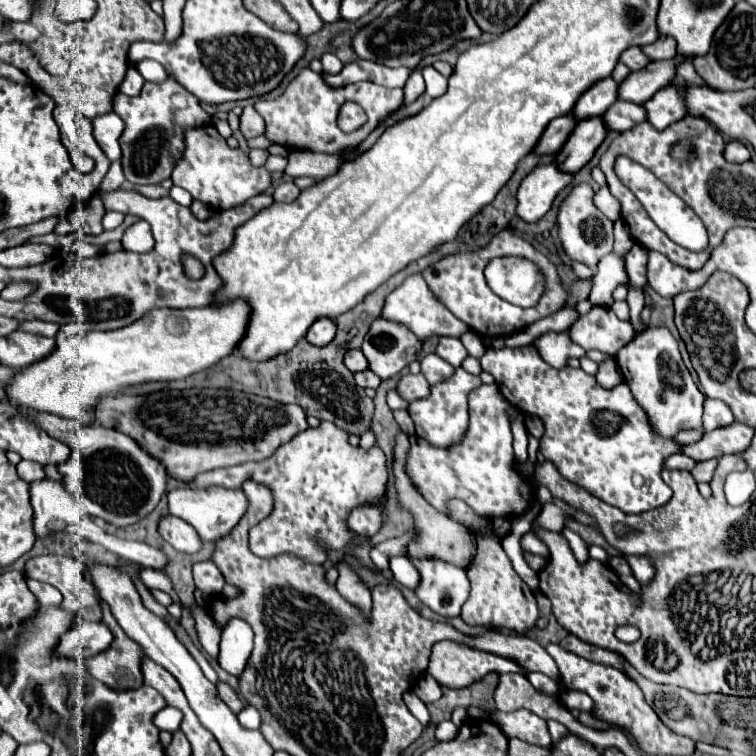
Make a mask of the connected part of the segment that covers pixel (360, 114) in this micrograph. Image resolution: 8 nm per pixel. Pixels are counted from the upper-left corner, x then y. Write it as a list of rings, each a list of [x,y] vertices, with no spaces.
[[[344,104],[338,114],[338,128],[342,132],[354,132],[366,122],[366,114],[356,104]]]

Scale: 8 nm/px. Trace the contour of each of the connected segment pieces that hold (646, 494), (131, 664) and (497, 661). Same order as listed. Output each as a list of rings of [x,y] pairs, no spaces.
[[[522,346],[522,348],[502,348],[502,350],[486,350],[486,354],[480,358],[482,370],[492,374],[502,396],[516,406],[518,410],[540,416],[544,422],[544,436],[540,438],[540,452],[544,458],[552,460],[560,474],[568,478],[570,482],[586,488],[590,494],[598,496],[600,500],[608,502],[610,506],[620,508],[622,512],[628,514],[640,514],[652,508],[658,508],[670,500],[670,488],[664,486],[660,472],[664,468],[664,460],[672,454],[686,454],[694,460],[710,460],[710,458],[720,458],[724,454],[738,454],[744,452],[754,436],[754,428],[742,426],[734,422],[732,426],[726,426],[722,430],[714,430],[704,434],[696,444],[690,446],[680,446],[680,444],[670,444],[670,440],[658,436],[652,430],[652,424],[646,416],[646,412],[638,406],[634,400],[630,386],[626,382],[606,390],[602,388],[594,376],[586,374],[582,368],[574,370],[570,366],[562,370],[554,370],[542,358],[538,358],[538,352],[532,346]]]
[[[99,596],[102,608],[102,621],[114,634],[110,650],[100,652],[86,660],[88,672],[114,690],[132,690],[142,686],[142,660],[144,650],[130,640],[111,613],[108,604]]]
[[[436,642],[432,646],[432,654],[430,654],[430,666],[428,666],[428,674],[432,674],[442,686],[446,688],[466,688],[472,682],[476,682],[478,678],[484,678],[490,672],[518,672],[518,674],[528,674],[528,670],[524,666],[520,666],[518,662],[514,664],[514,660],[510,658],[502,658],[498,654],[490,654],[490,652],[480,652],[456,642]]]

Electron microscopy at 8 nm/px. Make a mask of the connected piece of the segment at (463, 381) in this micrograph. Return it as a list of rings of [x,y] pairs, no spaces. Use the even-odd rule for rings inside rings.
[[[458,368],[448,380],[430,386],[430,394],[422,400],[414,400],[408,404],[408,412],[416,424],[416,434],[426,438],[434,446],[452,446],[466,434],[468,422],[468,392],[478,388],[482,382],[478,376],[468,374],[466,370]]]

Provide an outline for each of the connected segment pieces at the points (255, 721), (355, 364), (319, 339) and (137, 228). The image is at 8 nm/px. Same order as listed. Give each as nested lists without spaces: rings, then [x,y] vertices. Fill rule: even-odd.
[[[246,706],[240,714],[238,714],[238,720],[244,728],[248,730],[258,730],[260,728],[260,714],[254,706]]]
[[[360,348],[348,350],[348,352],[346,352],[346,358],[344,358],[344,364],[346,364],[346,368],[352,370],[352,372],[362,372],[362,370],[368,368],[368,360],[366,360],[366,356],[362,354]]]
[[[320,318],[310,326],[306,340],[314,346],[326,346],[332,342],[334,336],[336,336],[336,322],[330,318]]]
[[[144,220],[132,224],[122,236],[122,246],[130,252],[150,252],[154,246],[150,224]]]

